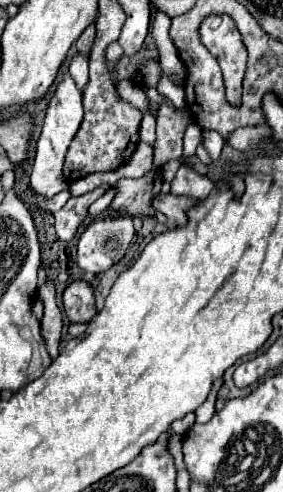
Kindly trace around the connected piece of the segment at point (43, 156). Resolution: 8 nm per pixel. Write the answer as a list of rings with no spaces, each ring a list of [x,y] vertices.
[[[69,75],[63,77],[63,81],[57,85],[55,97],[49,101],[49,109],[45,115],[45,125],[43,131],[39,135],[37,141],[37,151],[35,151],[35,161],[33,161],[33,169],[31,169],[31,189],[35,195],[41,195],[45,199],[55,197],[59,191],[69,189],[69,183],[63,179],[63,157],[69,149],[71,139],[75,137],[79,125],[83,121],[83,103],[81,103],[81,93],[77,91],[73,79]]]

